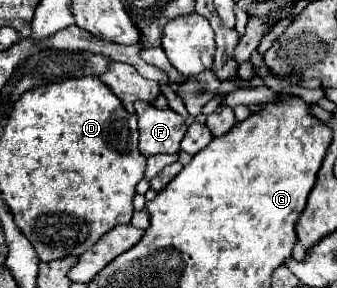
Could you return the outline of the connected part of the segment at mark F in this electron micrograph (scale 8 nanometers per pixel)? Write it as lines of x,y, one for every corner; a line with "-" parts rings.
139,100
135,104
139,120
139,150
143,156
151,154
175,154
187,132
187,122
171,108
159,110
149,102

